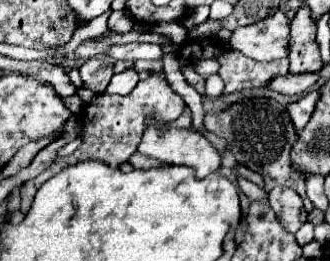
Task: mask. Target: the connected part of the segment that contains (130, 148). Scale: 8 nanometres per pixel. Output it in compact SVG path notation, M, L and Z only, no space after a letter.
M157 72L149 74L149 78L139 80L139 84L133 88L131 94L127 96L111 96L111 94L97 94L93 98L93 102L89 102L83 110L83 124L81 124L81 138L83 144L67 158L57 158L43 174L39 174L37 178L25 182L21 186L21 212L27 214L31 208L31 202L35 198L35 192L55 174L59 174L63 168L73 166L81 160L101 160L105 162L109 168L119 168L119 164L127 162L129 156L137 150L143 130L145 130L145 116L155 116L161 122L169 122L181 116L181 112L185 110L185 100L181 94L177 94L171 84L159 76Z

